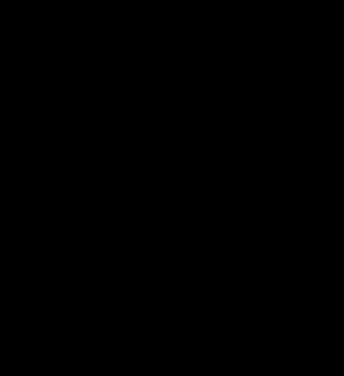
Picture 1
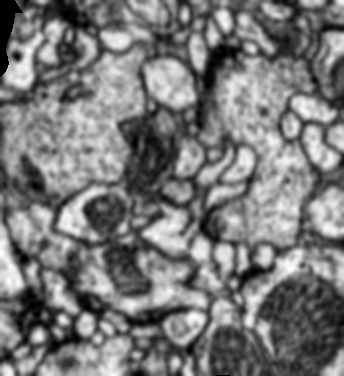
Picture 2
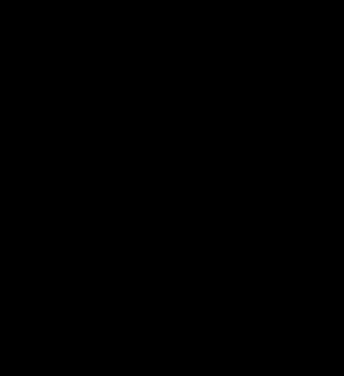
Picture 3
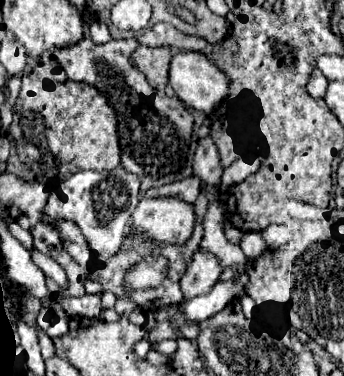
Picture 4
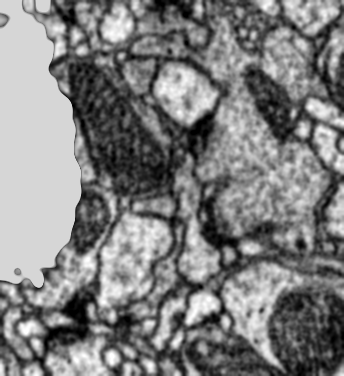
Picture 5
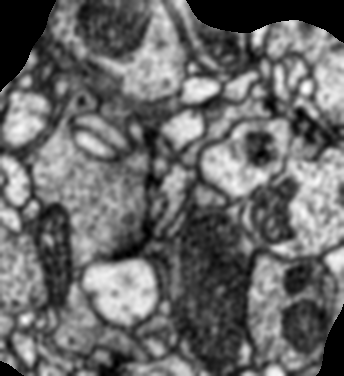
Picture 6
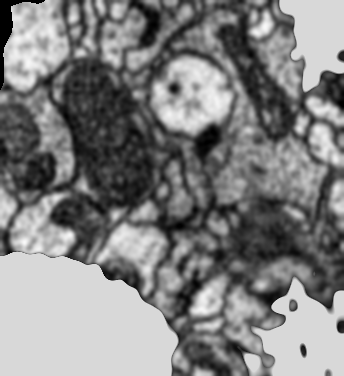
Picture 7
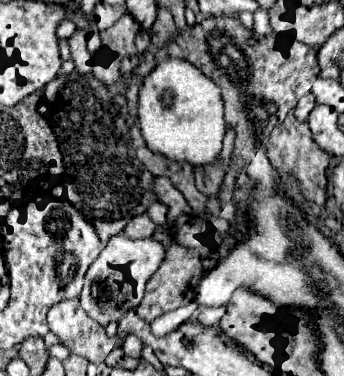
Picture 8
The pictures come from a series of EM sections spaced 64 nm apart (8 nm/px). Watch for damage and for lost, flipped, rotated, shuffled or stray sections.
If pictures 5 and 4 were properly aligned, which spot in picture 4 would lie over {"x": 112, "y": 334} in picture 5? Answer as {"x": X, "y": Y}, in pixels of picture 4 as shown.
{"x": 132, "y": 322}

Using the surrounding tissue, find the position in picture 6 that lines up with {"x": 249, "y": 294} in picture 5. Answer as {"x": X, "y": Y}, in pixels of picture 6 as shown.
{"x": 152, "y": 79}

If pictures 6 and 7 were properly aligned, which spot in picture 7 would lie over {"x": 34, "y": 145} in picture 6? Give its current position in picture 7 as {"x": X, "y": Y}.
{"x": 326, "y": 189}

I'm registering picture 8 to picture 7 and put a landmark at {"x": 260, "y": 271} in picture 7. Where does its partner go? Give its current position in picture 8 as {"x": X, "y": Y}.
{"x": 272, "y": 264}

